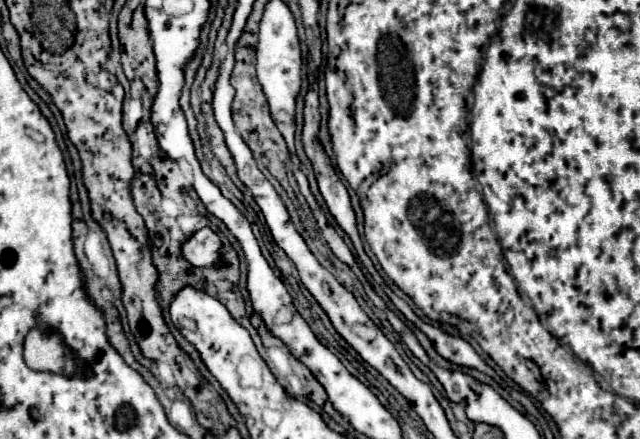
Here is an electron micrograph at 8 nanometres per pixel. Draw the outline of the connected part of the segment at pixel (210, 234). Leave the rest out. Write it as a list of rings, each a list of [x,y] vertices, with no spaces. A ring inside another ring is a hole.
[[[204,227],[204,229],[196,231],[182,245],[184,257],[196,267],[214,265],[218,261],[218,249],[220,249],[220,239],[210,227]]]

